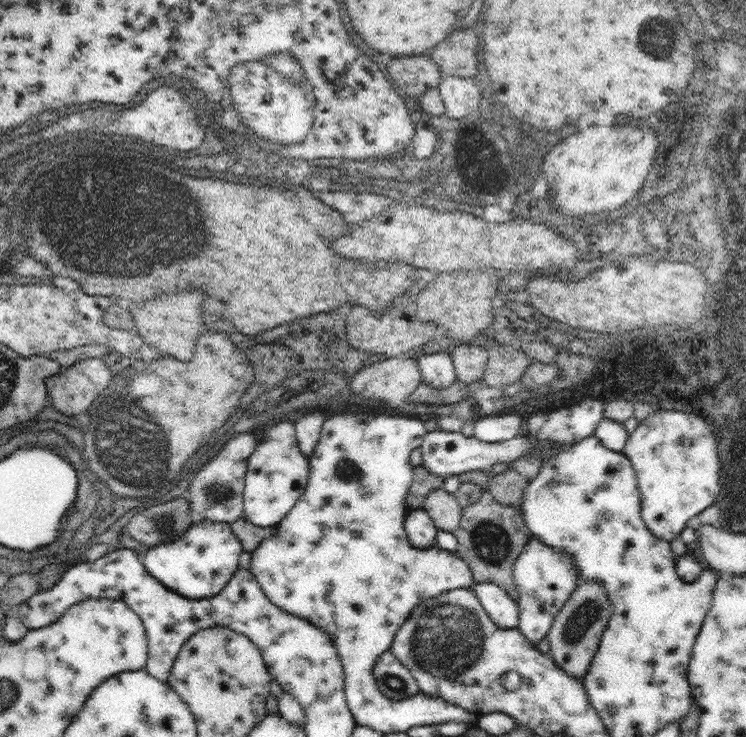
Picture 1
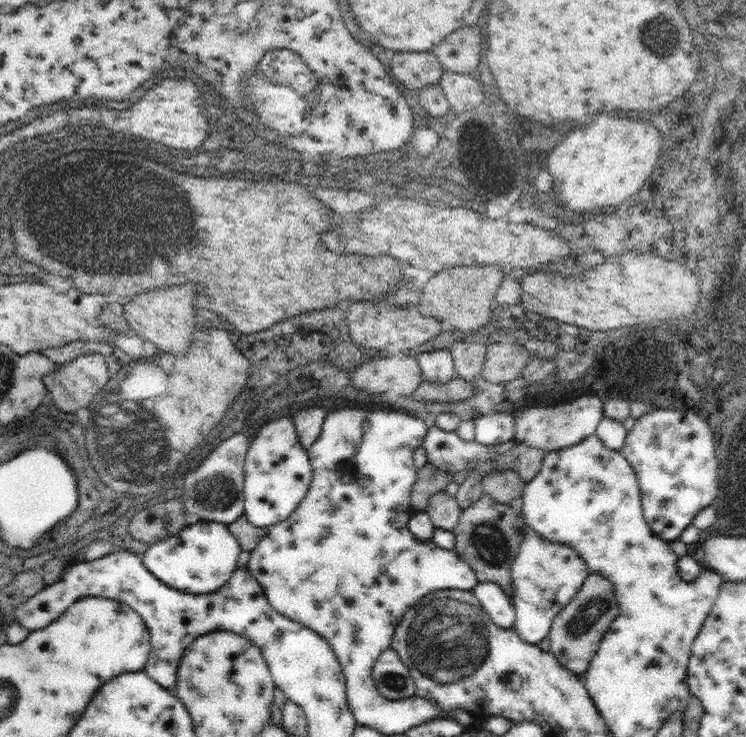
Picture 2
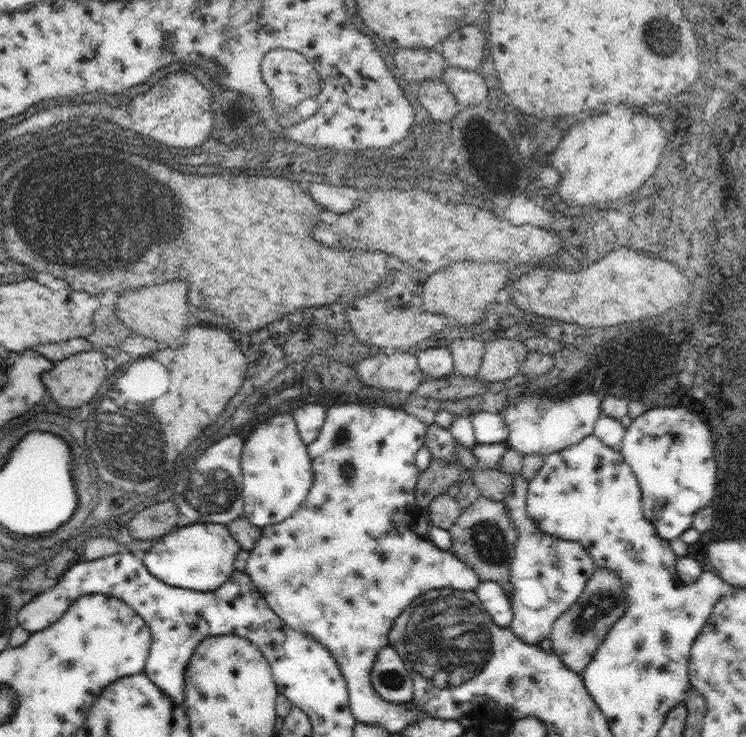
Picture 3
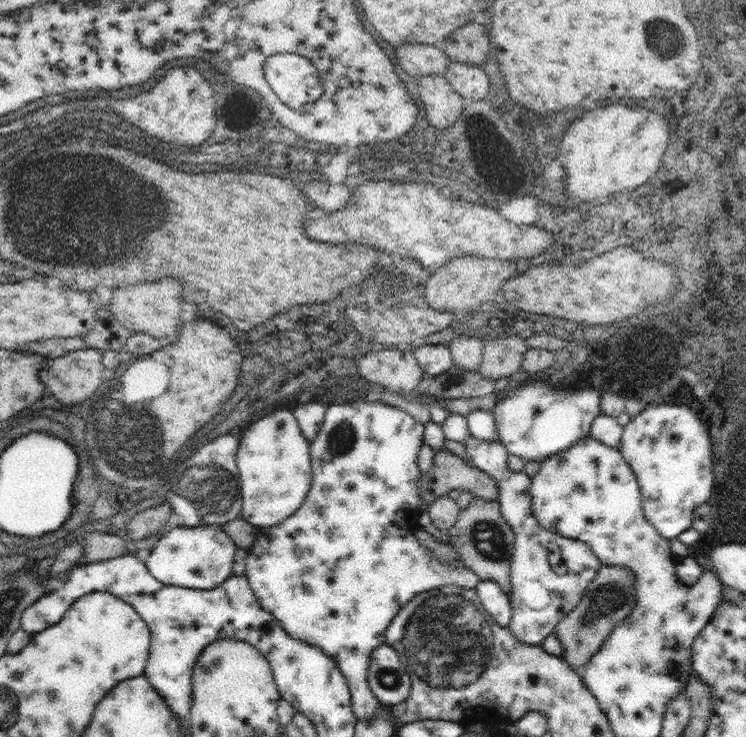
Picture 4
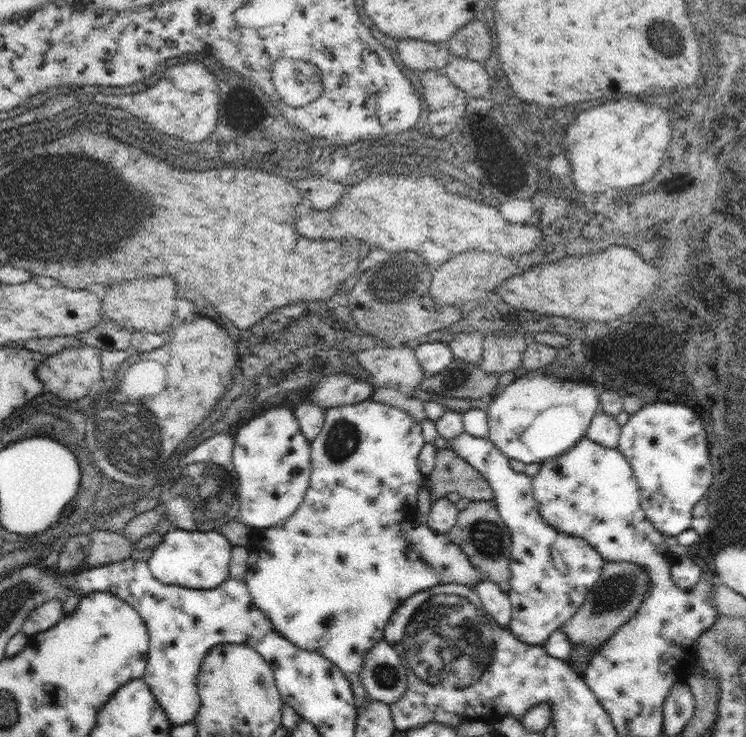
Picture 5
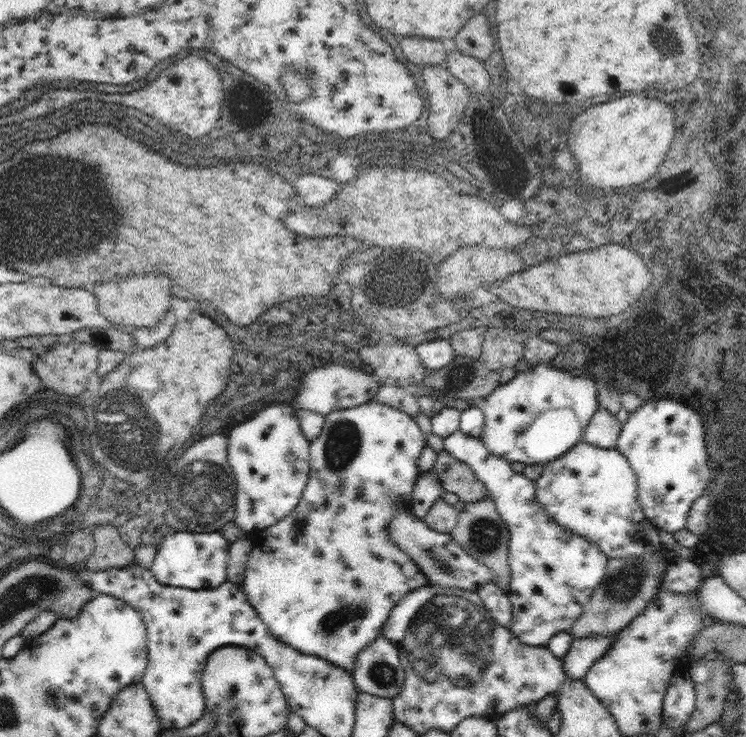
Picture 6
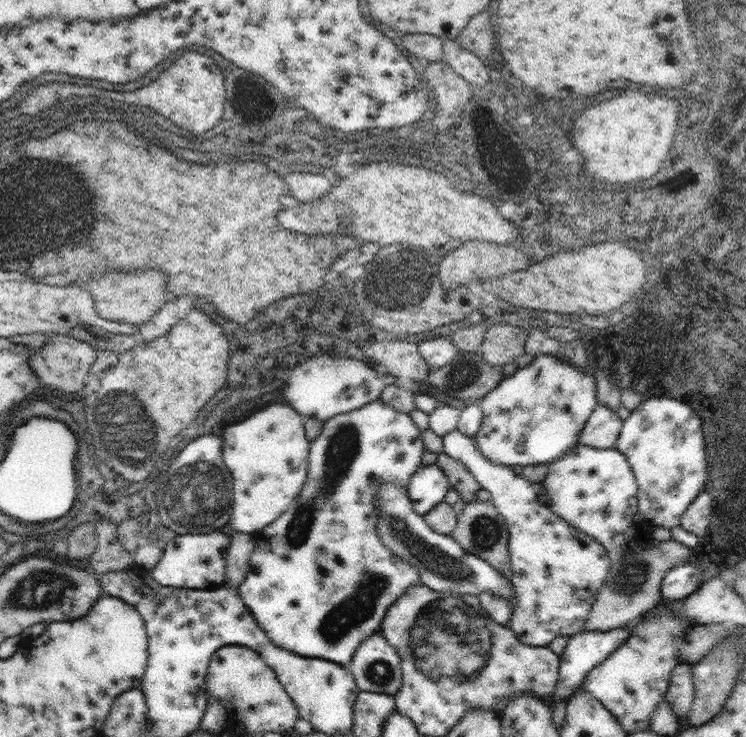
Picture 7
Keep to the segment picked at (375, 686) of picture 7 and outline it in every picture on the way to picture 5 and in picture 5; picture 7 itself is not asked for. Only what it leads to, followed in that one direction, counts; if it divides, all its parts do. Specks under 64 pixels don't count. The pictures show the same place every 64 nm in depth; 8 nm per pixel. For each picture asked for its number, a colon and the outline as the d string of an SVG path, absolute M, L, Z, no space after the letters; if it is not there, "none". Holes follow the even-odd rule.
5: M381 640L365 652L359 682L369 700L377 700L389 706L405 694L407 670L399 660L397 650L389 642Z
6: M383 636L365 646L353 664L351 672L357 692L393 700L405 682L405 670L401 668L397 648Z

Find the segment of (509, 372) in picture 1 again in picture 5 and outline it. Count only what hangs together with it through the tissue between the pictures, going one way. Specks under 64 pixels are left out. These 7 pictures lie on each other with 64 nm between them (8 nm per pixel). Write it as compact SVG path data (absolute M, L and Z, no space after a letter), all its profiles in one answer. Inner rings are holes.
M521 334L513 336L483 336L483 352L481 352L481 362L479 366L487 374L503 374L503 372L513 372L515 368L521 366L523 352L527 344Z

